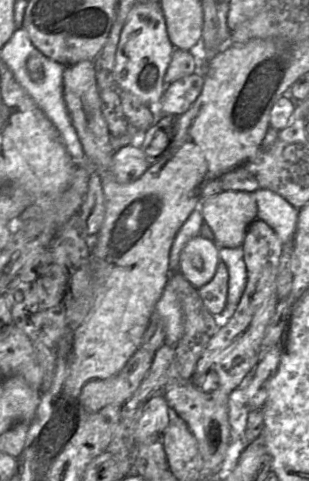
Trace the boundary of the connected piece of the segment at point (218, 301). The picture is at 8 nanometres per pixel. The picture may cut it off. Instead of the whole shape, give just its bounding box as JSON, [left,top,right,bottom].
[198,259,228,319]

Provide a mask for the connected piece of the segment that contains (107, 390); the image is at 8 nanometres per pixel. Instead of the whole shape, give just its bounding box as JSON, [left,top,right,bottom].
[80,347,154,412]

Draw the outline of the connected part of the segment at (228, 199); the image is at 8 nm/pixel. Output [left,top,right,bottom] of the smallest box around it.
[199,191,257,247]

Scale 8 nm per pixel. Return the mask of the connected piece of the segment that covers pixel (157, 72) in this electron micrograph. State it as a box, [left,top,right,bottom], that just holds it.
[113,2,174,108]

